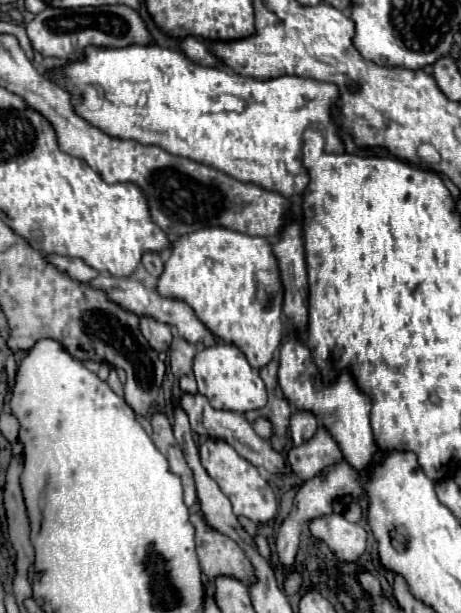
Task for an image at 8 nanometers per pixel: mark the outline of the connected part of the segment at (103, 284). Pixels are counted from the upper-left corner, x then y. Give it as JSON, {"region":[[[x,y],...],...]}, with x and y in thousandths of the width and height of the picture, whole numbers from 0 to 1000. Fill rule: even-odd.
{"region":[[[210,449],[202,458],[189,462],[193,468],[202,471],[215,471],[232,481],[236,491],[254,494],[258,501],[267,501],[271,507],[284,507],[302,517],[319,514],[319,517],[332,517],[349,527],[362,527],[362,530],[375,530],[393,550],[401,550],[406,556],[419,556],[427,560],[432,553],[445,553],[445,563],[462,563],[471,553],[445,537],[445,530],[423,517],[419,504],[397,494],[397,491],[384,491],[384,488],[362,488],[362,485],[349,485],[341,475],[332,471],[315,471],[297,455],[284,455],[284,452],[245,452],[245,449]]]}

